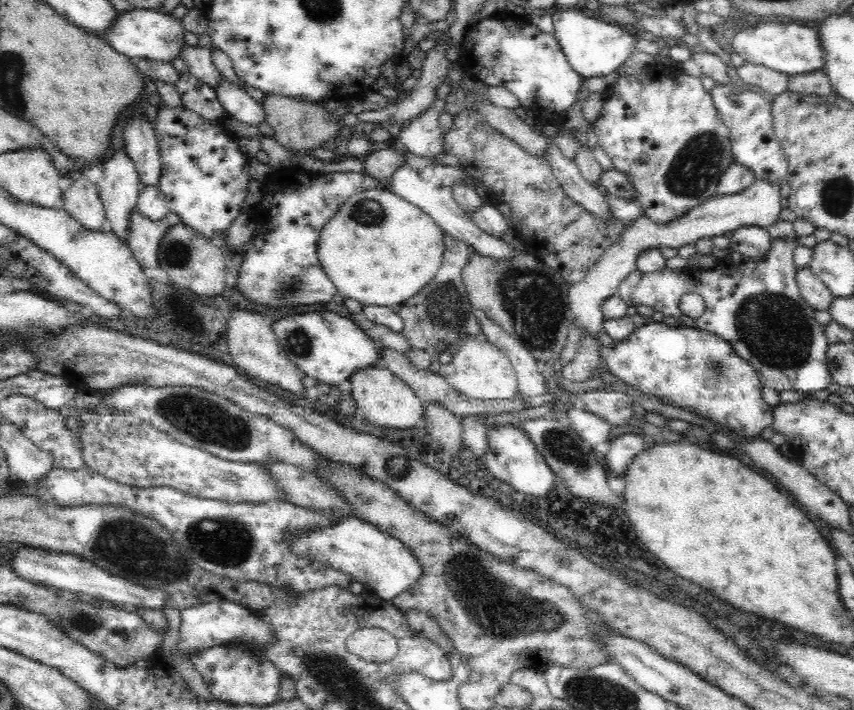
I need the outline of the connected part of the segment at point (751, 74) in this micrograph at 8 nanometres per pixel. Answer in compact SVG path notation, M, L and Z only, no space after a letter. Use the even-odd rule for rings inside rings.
M744 62L738 68L738 76L746 86L758 86L766 94L772 94L772 96L780 96L782 92L788 92L788 78L790 76L770 70L766 66L756 66L756 64Z

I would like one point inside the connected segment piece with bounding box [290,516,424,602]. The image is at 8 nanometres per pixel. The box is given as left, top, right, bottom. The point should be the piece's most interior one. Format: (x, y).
(381, 563)

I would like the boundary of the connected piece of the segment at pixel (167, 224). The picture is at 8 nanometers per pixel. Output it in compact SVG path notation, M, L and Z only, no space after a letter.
M138 208L132 210L130 216L130 232L126 238L126 244L132 248L138 264L142 268L156 268L158 264L158 246L162 236L180 222L178 216L174 216L174 212L168 212L168 216L164 216L162 220L148 220L146 216L142 216L142 212L138 212Z

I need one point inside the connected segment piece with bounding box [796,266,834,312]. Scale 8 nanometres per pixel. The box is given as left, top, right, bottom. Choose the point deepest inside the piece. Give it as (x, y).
(815, 292)

